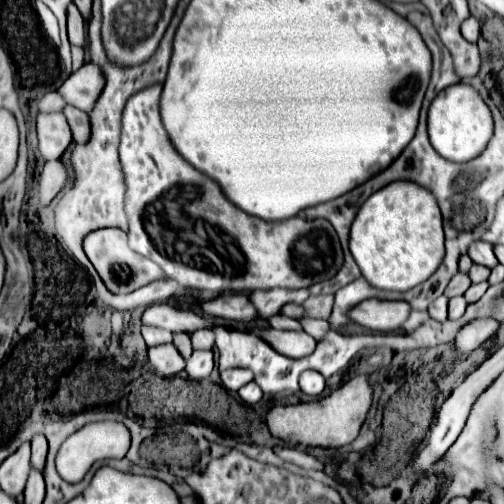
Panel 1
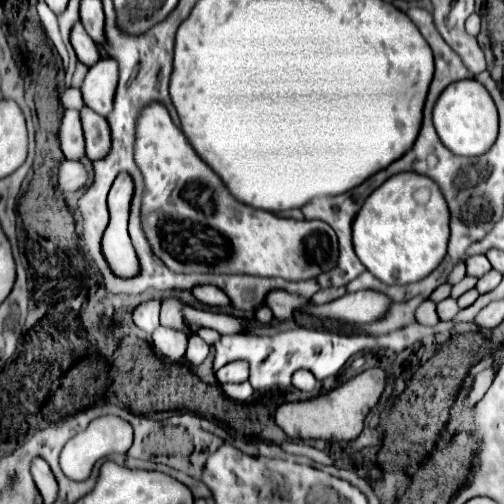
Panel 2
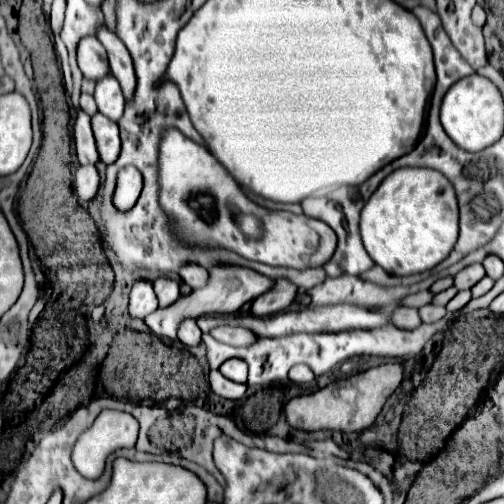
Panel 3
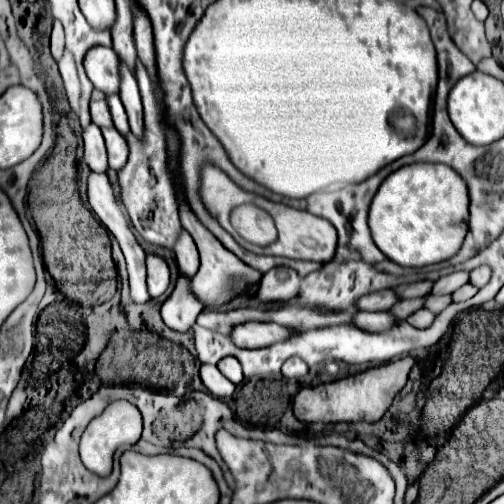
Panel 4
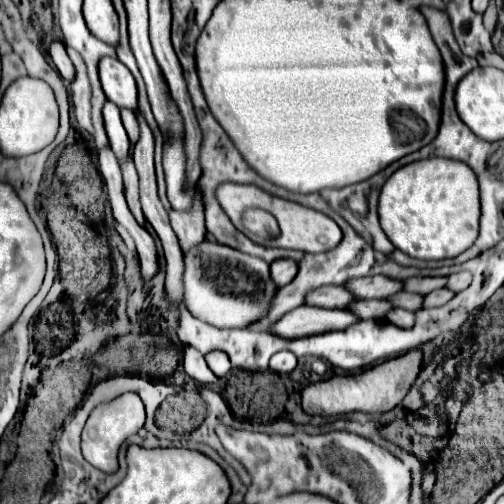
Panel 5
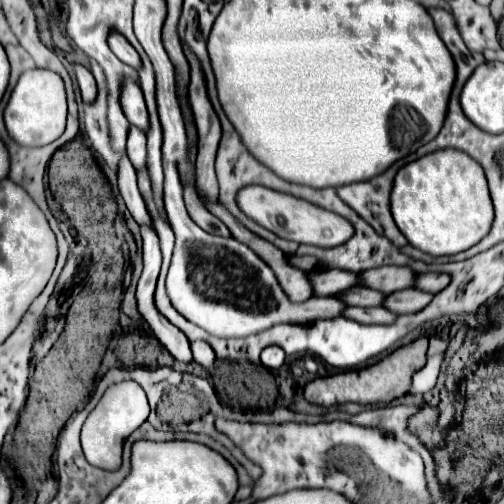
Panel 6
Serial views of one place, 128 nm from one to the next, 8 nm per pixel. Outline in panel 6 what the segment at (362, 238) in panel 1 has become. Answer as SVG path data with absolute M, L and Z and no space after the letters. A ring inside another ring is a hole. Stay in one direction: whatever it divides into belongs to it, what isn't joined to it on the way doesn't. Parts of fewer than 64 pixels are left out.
M436 150L398 170L390 192L390 212L404 238L430 256L452 256L478 244L490 230L494 208L488 194L484 172L476 160L460 150Z

